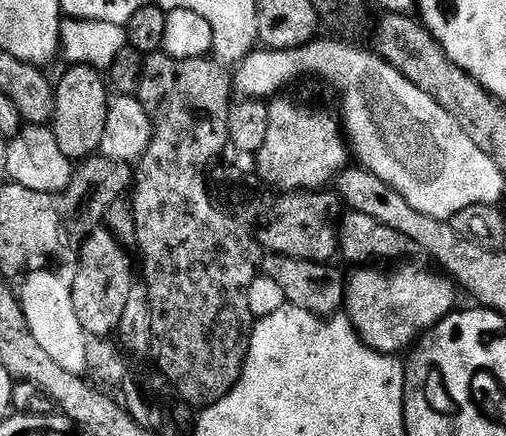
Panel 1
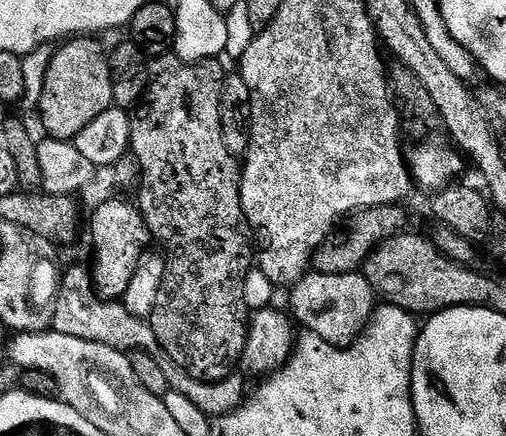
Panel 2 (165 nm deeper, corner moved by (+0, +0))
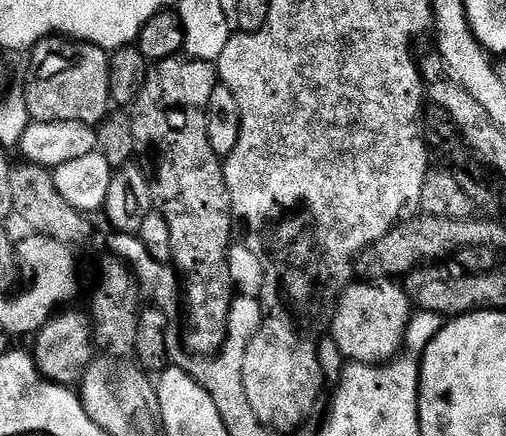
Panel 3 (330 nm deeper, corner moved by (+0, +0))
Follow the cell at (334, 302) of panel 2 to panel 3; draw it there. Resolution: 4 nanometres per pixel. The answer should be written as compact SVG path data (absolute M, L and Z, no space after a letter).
M392 280L352 282L335 301L330 332L332 328L336 348L345 356L345 361L357 364L386 364L400 355L408 321L413 315L414 305L399 283Z

